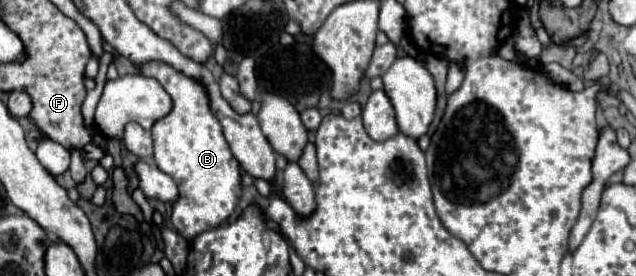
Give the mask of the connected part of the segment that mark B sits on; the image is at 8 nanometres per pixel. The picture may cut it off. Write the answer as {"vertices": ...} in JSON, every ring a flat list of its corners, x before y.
{"vertices":[[148,62,140,66,140,72,156,78,174,102,172,112,160,118,152,128,154,162,162,172,172,176,180,192,178,200,172,204,170,220,174,228,178,234,186,236,186,240,194,240,194,236,220,226,234,212,242,194,240,164,232,156,222,126,208,106,202,84,162,62]]}

